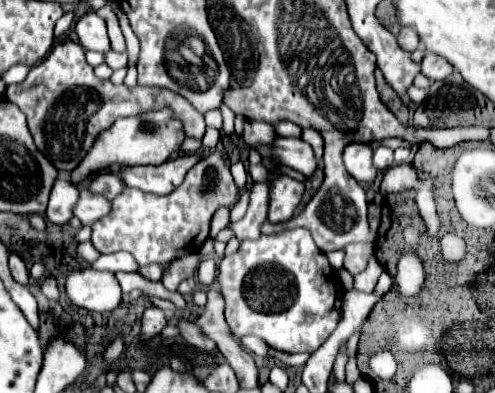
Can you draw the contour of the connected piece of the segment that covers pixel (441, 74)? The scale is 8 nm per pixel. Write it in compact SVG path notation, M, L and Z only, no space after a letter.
M429 52L421 62L421 72L431 80L445 80L453 72L453 66L445 58Z

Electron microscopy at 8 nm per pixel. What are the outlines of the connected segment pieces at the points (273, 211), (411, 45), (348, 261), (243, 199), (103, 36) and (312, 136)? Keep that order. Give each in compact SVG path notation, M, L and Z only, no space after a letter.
M289 176L275 178L275 186L271 190L271 206L269 206L269 222L289 220L299 206L305 192L305 184L297 182Z
M403 26L401 28L401 34L399 34L399 46L403 46L403 50L417 50L417 46L419 46L419 36L415 34L415 30L413 28L409 28L409 26Z
M349 244L345 246L345 268L349 272L363 272L369 256L373 254L373 246L367 244Z
M247 192L241 194L241 196L239 196L239 202L235 202L235 206L231 208L231 216L229 216L231 222L241 220L243 214L245 214L245 210L247 210Z
M95 12L85 14L75 24L75 32L77 32L79 42L85 50L97 50L97 52L109 52L111 50L105 22Z
M305 128L305 130L303 130L303 140L313 146L317 158L323 156L323 136L321 136L315 128Z

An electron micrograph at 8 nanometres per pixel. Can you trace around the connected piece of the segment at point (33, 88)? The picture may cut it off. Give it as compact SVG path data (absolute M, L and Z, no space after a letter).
M75 42L57 44L47 58L35 64L21 84L7 88L7 100L17 104L27 116L29 130L37 148L59 170L71 172L91 150L95 138L107 130L117 118L139 116L147 110L161 110L163 106L173 110L173 116L183 124L183 132L189 138L201 140L205 134L205 120L183 96L171 94L171 90L159 88L127 88L115 86L109 80L99 80L93 68L85 60L85 50Z

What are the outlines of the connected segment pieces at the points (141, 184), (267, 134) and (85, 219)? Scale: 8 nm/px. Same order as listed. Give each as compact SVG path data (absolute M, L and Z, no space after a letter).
M179 154L175 158L169 158L161 166L133 166L121 176L127 186L167 196L183 182L187 170L191 170L191 166L195 166L199 160L201 154Z
M247 120L247 122L245 122L243 138L245 138L245 142L249 142L249 144L271 146L273 140L277 138L277 134L275 134L275 128L273 128L271 124L265 124L265 122L251 122L251 120Z
M81 188L79 202L75 206L75 216L83 222L83 226L93 226L97 220L111 212L111 202L101 194L95 194L87 188Z

